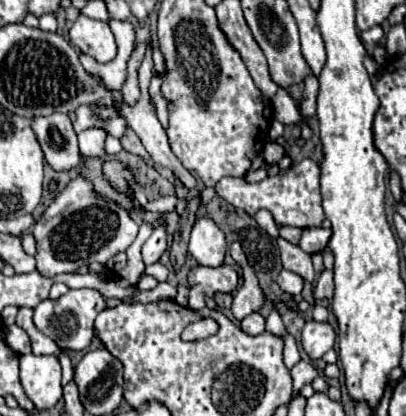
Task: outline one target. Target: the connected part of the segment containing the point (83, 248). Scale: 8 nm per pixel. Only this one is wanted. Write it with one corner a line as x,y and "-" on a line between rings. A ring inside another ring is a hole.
77,176
55,196
45,214
35,222
33,236
37,240
37,272
45,278
53,278
61,272
73,272
91,262
105,264
115,254
125,252
137,236
137,224
127,210
99,200
89,180

